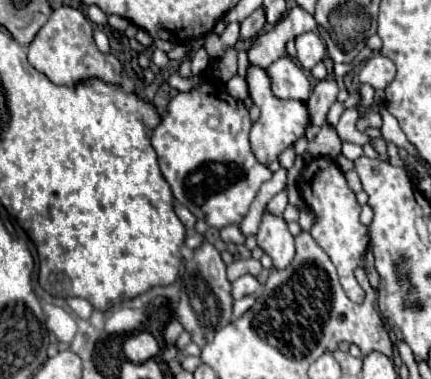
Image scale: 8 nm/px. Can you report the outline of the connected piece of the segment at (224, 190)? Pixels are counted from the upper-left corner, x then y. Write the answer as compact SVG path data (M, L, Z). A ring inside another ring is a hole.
M203 83L171 99L163 121L153 131L151 145L157 151L161 173L171 185L175 199L197 219L205 219L211 227L221 229L243 221L259 187L273 173L251 153L251 121L245 105L237 99L223 101L211 95L209 85L215 83Z

